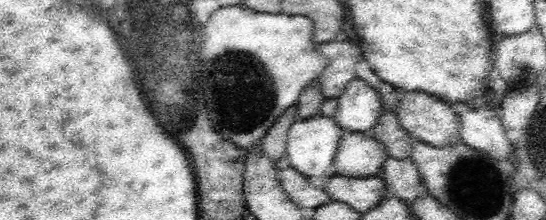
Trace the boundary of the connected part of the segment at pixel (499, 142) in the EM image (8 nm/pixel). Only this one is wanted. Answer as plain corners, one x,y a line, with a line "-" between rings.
480,103
478,107
470,107
470,111
460,115
460,141
476,151
486,151
488,155
496,157
496,159
514,159
514,145
508,141
506,137
506,129
502,123
502,109
494,107
494,109
482,109

